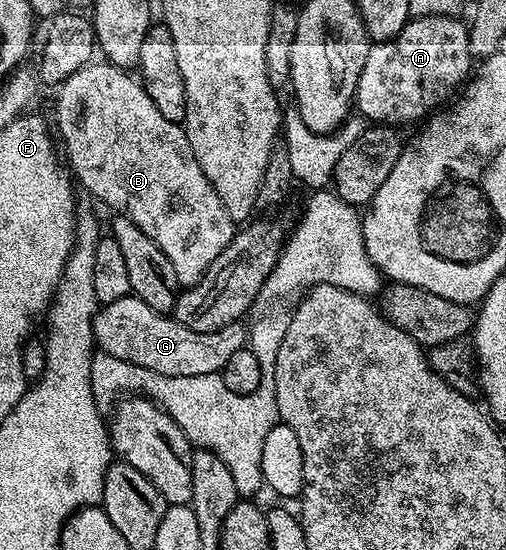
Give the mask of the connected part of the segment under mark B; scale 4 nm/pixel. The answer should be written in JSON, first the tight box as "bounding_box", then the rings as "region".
{"bounding_box":[55,62,235,289],"region":[[[108,62],[97,63],[75,70],[75,74],[56,89],[55,126],[61,130],[59,138],[65,142],[64,153],[66,150],[69,154],[68,167],[76,181],[95,199],[110,204],[114,213],[131,218],[131,222],[167,254],[182,289],[193,288],[203,274],[207,274],[211,262],[232,242],[235,221],[227,214],[223,202],[219,202],[219,194],[215,194],[211,182],[207,182],[207,174],[203,174],[199,162],[195,162],[195,150],[191,150],[191,142],[187,142],[184,127],[163,118],[136,75]]]}

